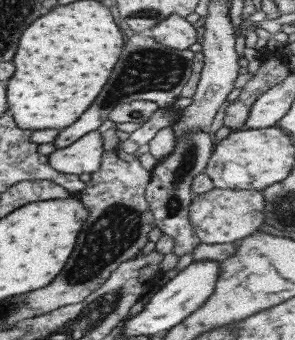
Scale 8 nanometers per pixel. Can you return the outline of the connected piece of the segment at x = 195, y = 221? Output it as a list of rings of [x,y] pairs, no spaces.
[[[214,188],[196,195],[190,208],[190,221],[204,244],[224,244],[241,240],[258,230],[264,222],[265,198],[262,191]]]

